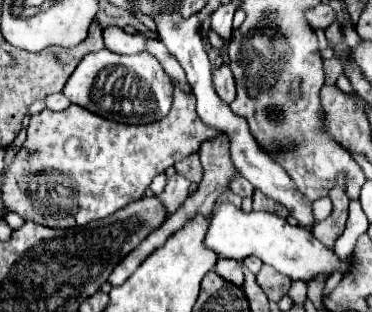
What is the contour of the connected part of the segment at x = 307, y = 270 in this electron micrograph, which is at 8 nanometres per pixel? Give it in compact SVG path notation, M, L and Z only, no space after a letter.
M222 203L216 207L212 219L210 219L210 229L206 235L206 245L214 249L220 257L230 257L230 259L246 259L250 255L262 259L262 263L274 267L278 273L286 275L292 281L304 281L310 283L312 279L326 275L330 277L332 273L340 271L342 275L350 273L356 265L354 255L348 259L340 259L334 249L328 249L322 245L312 231L290 225L286 219L274 215L274 213L264 213L264 211L252 211L244 213L242 209L236 209L230 203Z

